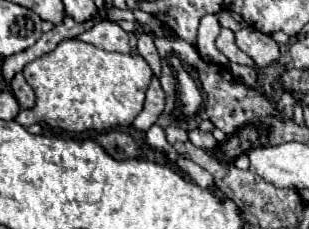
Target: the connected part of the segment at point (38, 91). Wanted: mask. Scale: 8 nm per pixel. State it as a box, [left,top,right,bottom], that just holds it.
[23,38,151,132]

